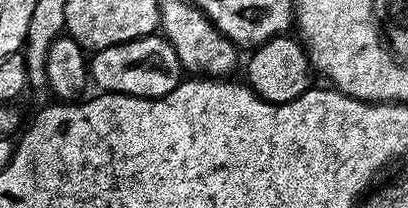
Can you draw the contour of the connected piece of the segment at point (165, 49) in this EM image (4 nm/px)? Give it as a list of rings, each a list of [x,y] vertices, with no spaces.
[[[155,34],[141,36],[139,40],[133,40],[132,42],[97,49],[89,57],[88,76],[92,84],[98,87],[95,89],[102,92],[119,92],[129,96],[147,96],[149,100],[154,100],[157,96],[166,96],[172,90],[176,90],[176,86],[182,83],[184,79],[184,69],[180,58],[177,57],[176,50],[173,49],[169,41],[163,35]]]

